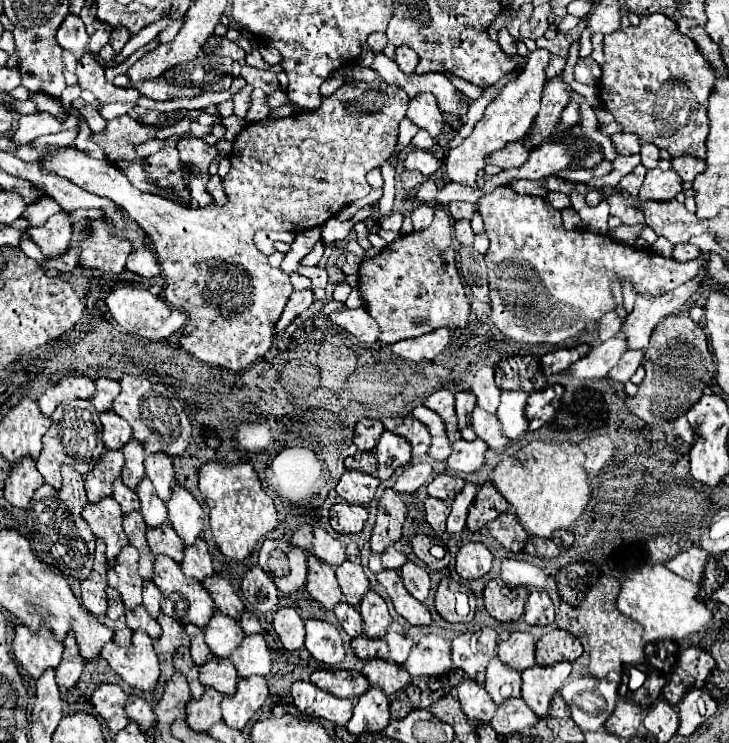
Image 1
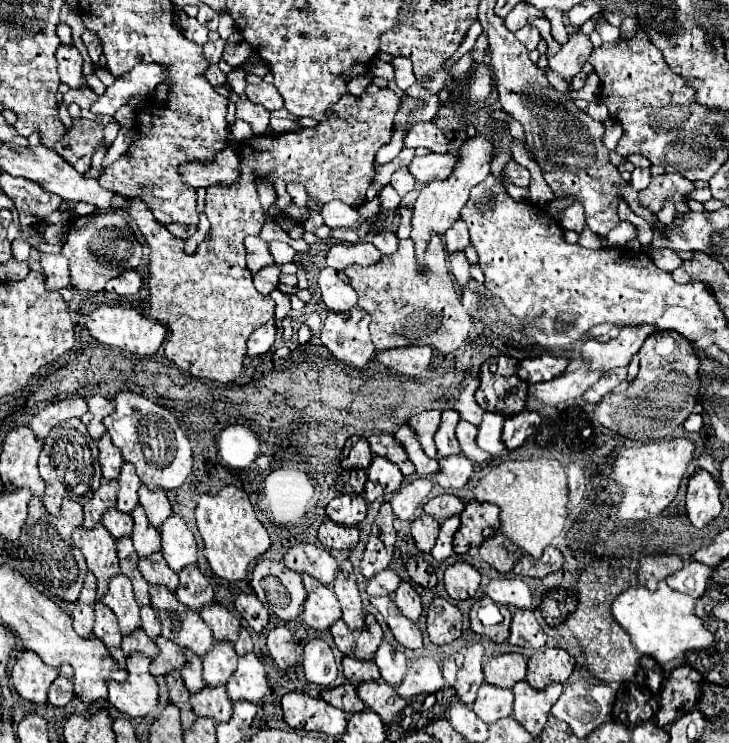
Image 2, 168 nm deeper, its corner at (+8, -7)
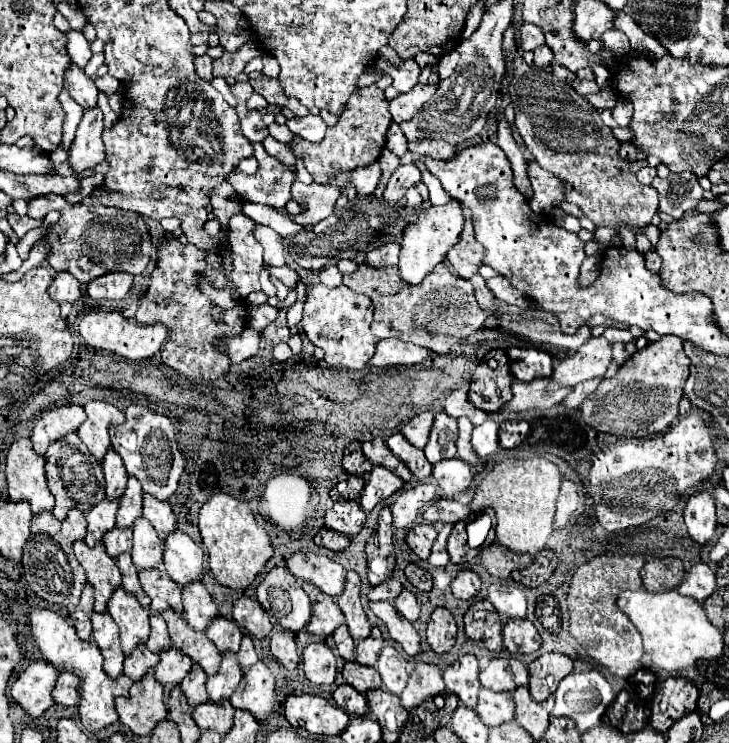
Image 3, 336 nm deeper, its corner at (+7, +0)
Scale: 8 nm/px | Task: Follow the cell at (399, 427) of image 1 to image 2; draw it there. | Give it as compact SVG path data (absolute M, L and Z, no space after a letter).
M374 433L368 439L368 443L370 443L372 453L382 455L382 457L390 459L392 463L396 463L400 467L400 471L402 471L404 477L408 477L408 475L414 473L412 461L408 461L408 455L404 453L404 445L400 445L394 435L390 435L390 433Z

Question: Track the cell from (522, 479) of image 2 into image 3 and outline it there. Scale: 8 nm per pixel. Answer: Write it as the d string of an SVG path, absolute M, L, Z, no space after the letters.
M531 458L525 462L501 462L477 486L469 508L473 512L493 508L497 516L497 542L513 552L527 552L535 556L545 548L545 542L553 532L555 500L559 496L559 486L559 468L545 458Z

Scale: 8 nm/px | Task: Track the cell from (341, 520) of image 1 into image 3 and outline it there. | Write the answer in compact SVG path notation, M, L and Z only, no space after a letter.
M321 528L319 534L313 538L313 542L317 546L323 546L323 548L329 548L333 552L343 552L347 546L349 546L349 538L345 538L343 534L337 534L333 530L327 530L327 528Z

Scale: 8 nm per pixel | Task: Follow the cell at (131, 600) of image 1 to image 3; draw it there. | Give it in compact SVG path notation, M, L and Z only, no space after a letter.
M123 588L115 590L109 600L107 612L117 622L121 630L121 648L129 656L131 650L145 644L149 638L149 610L141 608L139 602L127 594Z

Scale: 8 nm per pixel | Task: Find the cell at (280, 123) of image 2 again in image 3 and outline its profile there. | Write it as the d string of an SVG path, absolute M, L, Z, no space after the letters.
M307 114L303 118L291 118L291 120L287 120L287 128L295 136L299 136L299 138L305 138L309 142L321 142L321 138L325 136L327 124L323 122L321 116Z

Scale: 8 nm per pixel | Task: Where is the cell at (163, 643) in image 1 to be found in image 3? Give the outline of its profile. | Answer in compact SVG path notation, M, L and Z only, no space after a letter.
M171 646L169 650L159 654L159 664L155 668L155 680L161 684L177 686L191 670L191 658L185 656L181 650Z

